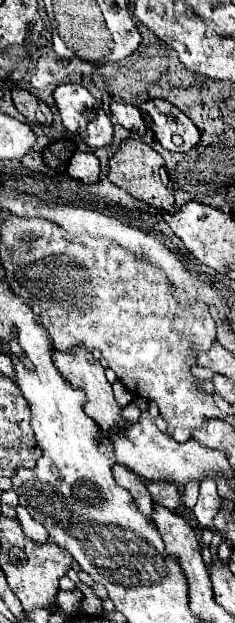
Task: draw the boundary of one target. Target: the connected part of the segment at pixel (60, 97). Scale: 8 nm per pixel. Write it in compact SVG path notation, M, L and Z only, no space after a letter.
M65 83L65 85L59 85L55 91L53 91L53 99L55 99L55 105L59 109L59 117L61 117L61 123L65 125L65 129L69 133L77 133L83 143L87 143L89 147L103 147L111 141L111 135L113 135L113 123L111 119L107 117L107 113L103 111L103 107L99 105L99 101L79 83Z

